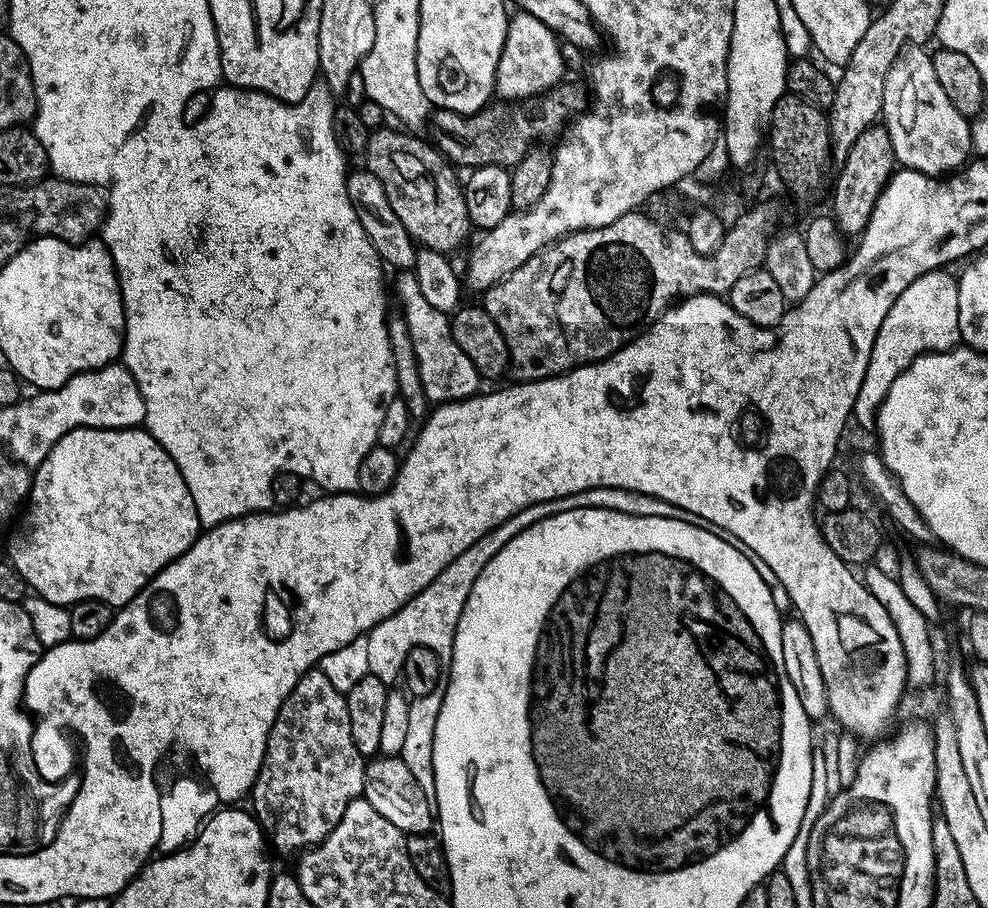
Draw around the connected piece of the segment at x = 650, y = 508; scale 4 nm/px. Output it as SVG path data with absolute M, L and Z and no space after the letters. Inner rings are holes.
M587 488L557 500L533 504L523 512L517 512L505 524L500 524L486 533L481 540L474 542L470 550L458 554L458 558L454 558L454 562L450 562L450 566L446 566L446 570L442 570L442 574L438 574L438 578L434 578L430 586L422 589L413 600L408 600L390 619L372 627L372 631L366 636L368 642L366 662L369 673L379 678L399 677L404 670L406 654L410 654L410 650L415 648L429 648L442 658L451 657L456 627L462 618L466 598L470 598L470 590L482 574L486 562L494 558L494 554L503 544L510 542L518 533L535 524L537 520L544 520L548 516L575 508L605 508L611 512L625 512L631 516L653 516L654 518L670 518L676 516L678 512L670 502L621 488Z

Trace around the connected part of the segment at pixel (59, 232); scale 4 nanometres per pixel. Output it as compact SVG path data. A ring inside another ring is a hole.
M45 178L17 187L11 196L12 204L16 207L15 215L29 229L32 227L37 237L53 236L68 244L83 244L93 239L101 231L108 211L108 201L101 189L94 184L73 180Z

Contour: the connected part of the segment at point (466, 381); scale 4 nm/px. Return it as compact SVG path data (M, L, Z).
M404 270L399 273L396 280L396 296L400 299L400 308L404 311L404 324L408 327L408 336L412 339L412 352L416 355L416 372L420 375L420 384L424 392L435 402L455 402L457 400L471 400L473 396L481 391L480 380L482 373L476 369L474 362L462 354L462 346L454 342L452 337L452 322L449 313L442 310L434 310L422 290L418 290L418 278L411 271Z

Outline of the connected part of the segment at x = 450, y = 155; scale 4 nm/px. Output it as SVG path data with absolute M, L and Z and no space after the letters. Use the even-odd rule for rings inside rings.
M558 83L547 92L540 92L525 100L492 102L481 108L480 111L470 113L469 116L464 116L460 112L451 112L445 108L433 111L430 116L431 143L435 145L445 160L461 169L464 167L464 170L471 170L493 164L511 170L518 162L522 162L522 158L529 150L537 147L541 142L548 142L544 140L553 139L552 141L555 141L563 133L569 121L588 107L590 103L589 89L583 83L581 83L582 85L568 83Z

